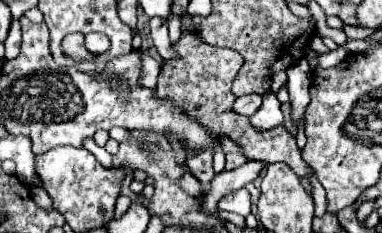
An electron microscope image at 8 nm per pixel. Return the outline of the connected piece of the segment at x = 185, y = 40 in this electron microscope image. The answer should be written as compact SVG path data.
M188 26L188 30L182 30L182 36L176 44L172 44L172 50L176 52L178 58L174 60L164 60L162 72L158 76L158 94L162 94L162 98L174 98L176 102L182 102L182 106L186 106L186 114L194 114L194 118L198 118L208 130L214 130L216 134L226 134L230 138L234 138L242 148L244 148L244 156L248 160L260 160L260 162L276 162L276 160L284 160L298 176L308 176L310 184L312 184L312 192L314 192L314 204L316 204L316 216L324 216L326 214L326 198L322 184L310 176L306 162L302 160L300 148L296 144L296 138L282 126L282 128L270 128L270 130L258 130L250 124L248 116L236 114L232 110L236 96L232 94L232 82L240 70L240 66L244 64L242 56L230 48L218 48L218 46L210 46L206 44L200 34Z

